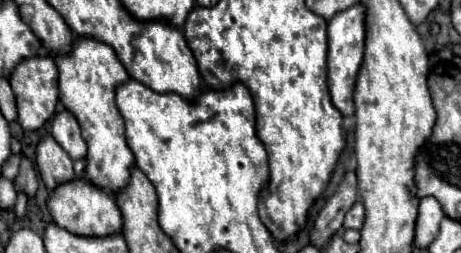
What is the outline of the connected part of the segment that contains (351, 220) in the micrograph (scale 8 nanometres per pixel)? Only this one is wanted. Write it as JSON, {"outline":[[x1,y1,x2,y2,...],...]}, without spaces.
{"outline":[[354,203,344,217,344,229,362,229,364,225,364,205]]}

